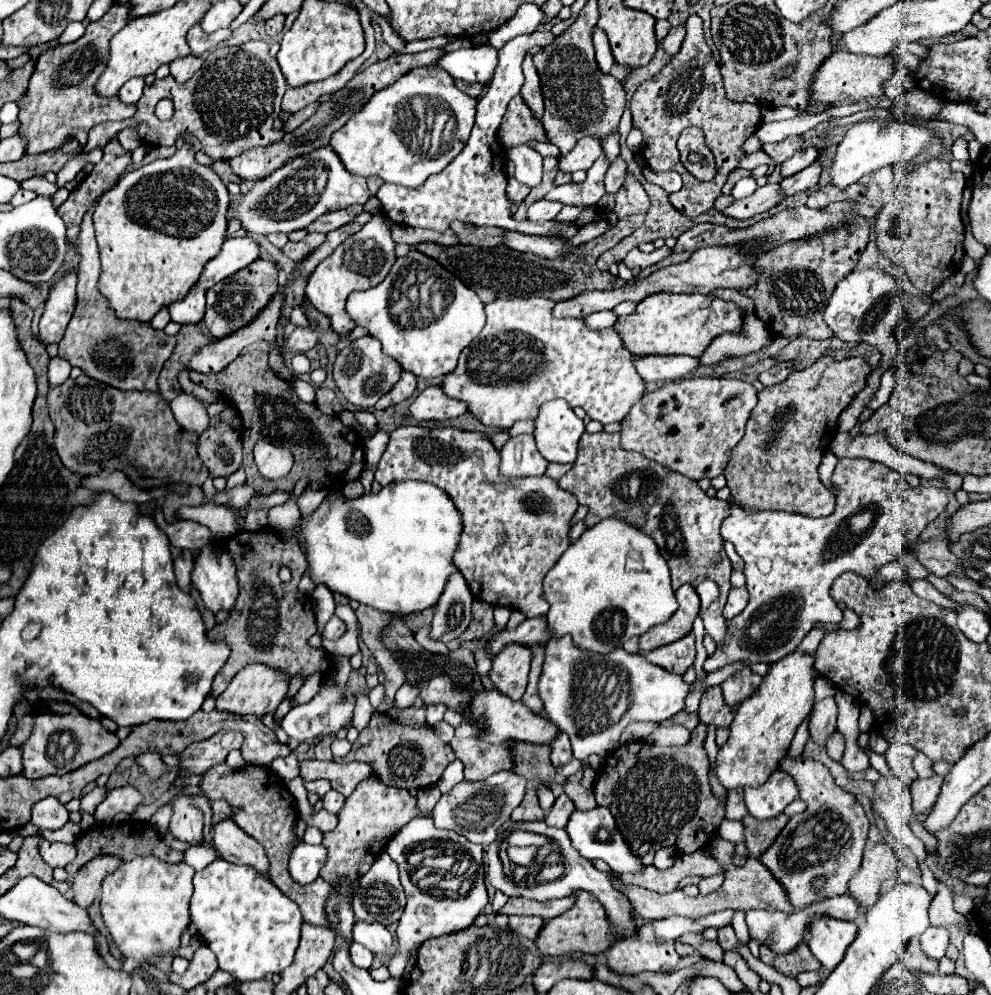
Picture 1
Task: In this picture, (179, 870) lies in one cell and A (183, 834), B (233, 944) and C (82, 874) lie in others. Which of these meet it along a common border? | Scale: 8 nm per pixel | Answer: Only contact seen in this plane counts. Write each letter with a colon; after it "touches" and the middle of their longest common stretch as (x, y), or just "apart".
A: apart
B: touches (191, 896)
C: touches (106, 876)

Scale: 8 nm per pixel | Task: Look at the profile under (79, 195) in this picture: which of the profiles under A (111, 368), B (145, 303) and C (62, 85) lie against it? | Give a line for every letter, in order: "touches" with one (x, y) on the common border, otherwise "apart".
A: touches (80, 225)
B: touches (109, 189)
C: apart

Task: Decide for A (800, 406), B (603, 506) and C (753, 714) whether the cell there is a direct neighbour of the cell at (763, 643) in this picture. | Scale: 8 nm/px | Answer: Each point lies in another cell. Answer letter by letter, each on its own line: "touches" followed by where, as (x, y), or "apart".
A: touches (791, 511)
B: touches (722, 522)
C: touches (783, 657)

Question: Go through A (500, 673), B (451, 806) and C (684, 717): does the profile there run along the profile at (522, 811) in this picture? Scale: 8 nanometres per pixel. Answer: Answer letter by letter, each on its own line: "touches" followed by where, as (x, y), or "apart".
A: apart
B: touches (520, 802)
C: apart

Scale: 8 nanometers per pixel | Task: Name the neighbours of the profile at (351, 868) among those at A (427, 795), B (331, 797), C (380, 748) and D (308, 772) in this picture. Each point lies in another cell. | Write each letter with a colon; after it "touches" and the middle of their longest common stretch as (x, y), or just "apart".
A: touches (415, 804)
B: touches (342, 806)
C: touches (388, 784)
D: touches (359, 784)

